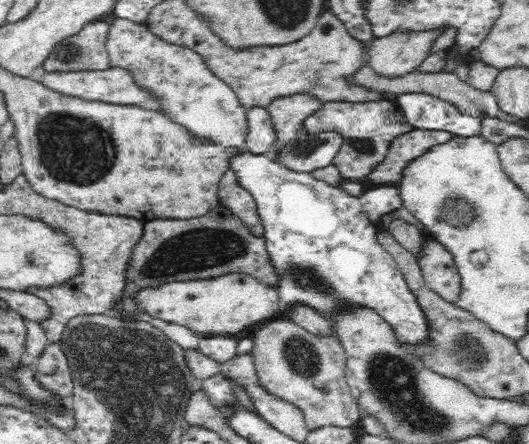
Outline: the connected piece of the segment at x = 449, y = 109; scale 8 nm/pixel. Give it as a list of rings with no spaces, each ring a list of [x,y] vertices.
[[[427,89],[397,94],[399,108],[416,129],[455,132],[461,137],[479,136],[478,120],[464,113],[457,103]]]

